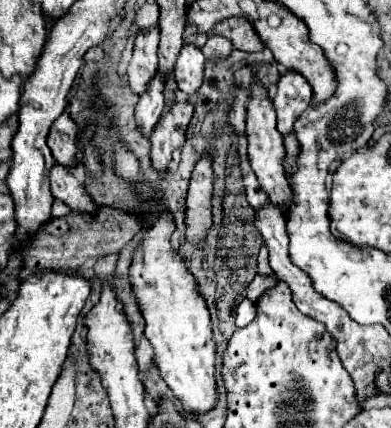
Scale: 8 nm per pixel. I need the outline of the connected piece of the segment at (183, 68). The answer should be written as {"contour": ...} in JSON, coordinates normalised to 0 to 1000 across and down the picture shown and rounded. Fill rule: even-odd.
{"contour":[[[471,105],[465,124],[455,129],[450,157],[445,157],[445,185],[460,213],[476,222],[496,222],[517,199],[522,175],[522,129],[501,105]]]}

